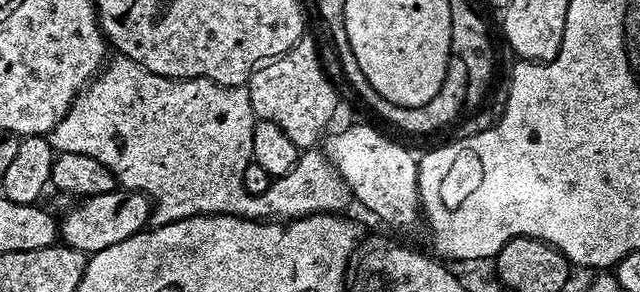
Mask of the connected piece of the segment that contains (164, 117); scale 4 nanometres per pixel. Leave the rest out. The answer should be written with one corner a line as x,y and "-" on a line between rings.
117,55
115,59
116,60
109,59
103,71
93,76
92,79
77,92
76,100
68,107
66,115
52,127
52,131
47,133
47,137
57,153
73,152
74,154
86,154
90,158
102,162
102,166
106,166
106,170
110,170
113,176
115,176
117,185
119,185
121,189
142,192
144,195
151,198
154,201
155,211
157,213
160,211
161,217
159,219
161,221
182,220
185,216
199,216
207,212
223,214
225,216
243,216
245,220
259,220
261,218
289,220
302,216
312,216
314,213
330,212
340,214
345,211
344,208
348,204
351,205
352,195
348,184
341,178
341,175
337,172
337,168
330,163
323,151
316,148
305,149
287,174
277,177
275,182
262,194
252,195
246,190
246,186
242,182
242,174
246,174
246,166
253,163
252,135
254,134
254,126
257,122
257,118
252,112
250,94
248,93
247,87
231,88
230,86
222,86
218,82
207,80
206,78
172,80
168,76
159,76
150,70
146,70
138,62
129,60
127,56

